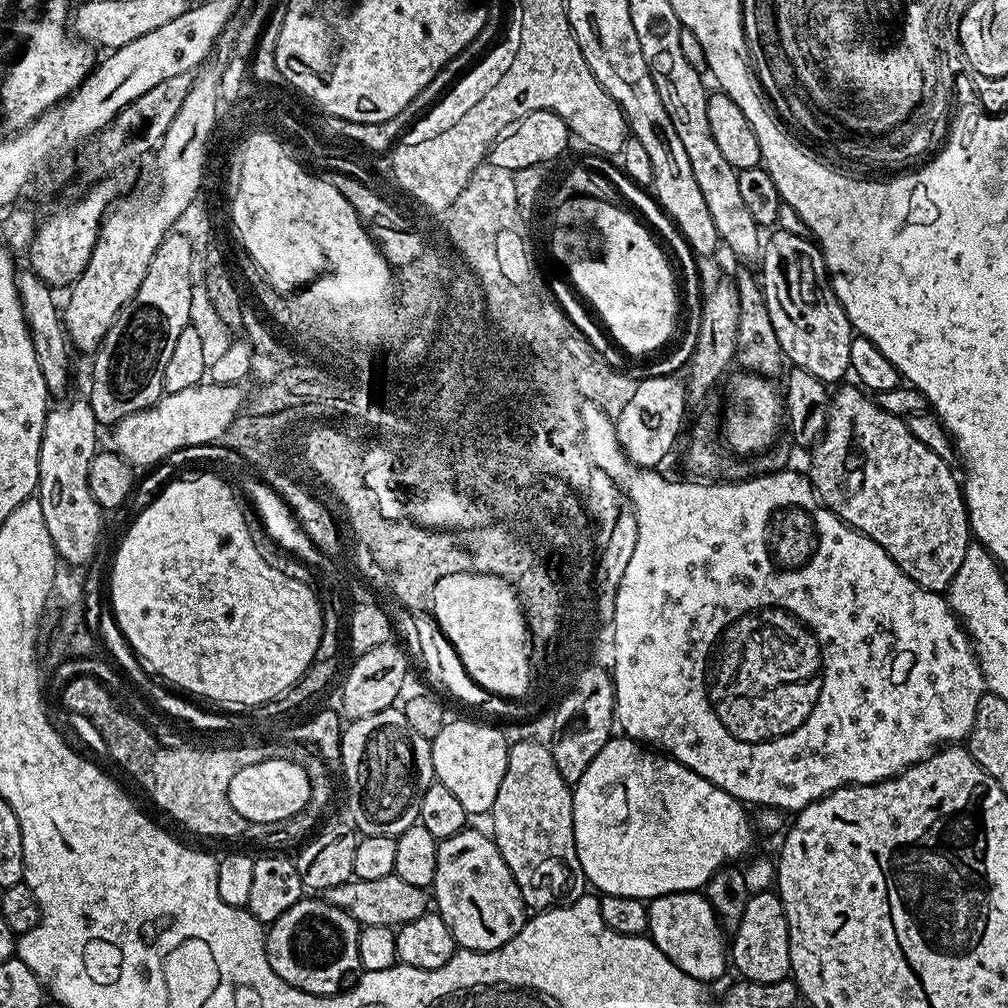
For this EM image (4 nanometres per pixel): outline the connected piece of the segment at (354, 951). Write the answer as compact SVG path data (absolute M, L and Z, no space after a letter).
M301 898L290 910L286 910L275 920L267 925L264 945L270 966L282 982L294 986L303 992L315 996L335 996L341 990L347 990L360 979L362 969L358 958L358 938L360 937L361 924L338 906L330 905L324 898Z

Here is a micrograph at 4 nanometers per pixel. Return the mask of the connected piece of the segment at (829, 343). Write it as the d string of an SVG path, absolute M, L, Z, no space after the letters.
M781 230L772 233L758 260L758 279L766 298L766 310L770 310L770 326L774 326L774 334L778 334L780 351L789 365L814 374L814 378L824 381L825 385L835 385L840 382L835 380L850 372L852 323L834 294L819 247L807 235Z

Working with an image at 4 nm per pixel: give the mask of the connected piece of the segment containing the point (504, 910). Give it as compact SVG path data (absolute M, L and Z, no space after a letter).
M465 830L439 841L436 845L436 869L430 892L434 897L435 911L446 922L457 945L470 952L489 952L506 946L510 938L520 933L526 919L526 905L520 897L514 874L503 861L493 837L488 834L483 836L480 832Z

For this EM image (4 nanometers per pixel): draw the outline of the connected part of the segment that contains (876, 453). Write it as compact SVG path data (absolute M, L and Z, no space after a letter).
M839 388L831 393L824 435L811 449L812 461L806 467L813 490L843 524L878 542L918 586L943 593L958 574L970 543L968 507L964 504L961 481L957 473L956 476L952 473L953 465L938 458L934 450L926 450L926 446L910 434L907 423L882 410L864 388Z

